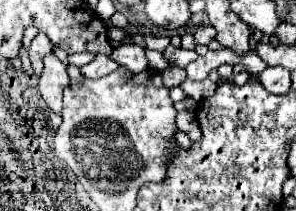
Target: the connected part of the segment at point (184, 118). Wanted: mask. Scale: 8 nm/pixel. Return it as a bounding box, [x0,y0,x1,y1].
[177,111,201,141]

